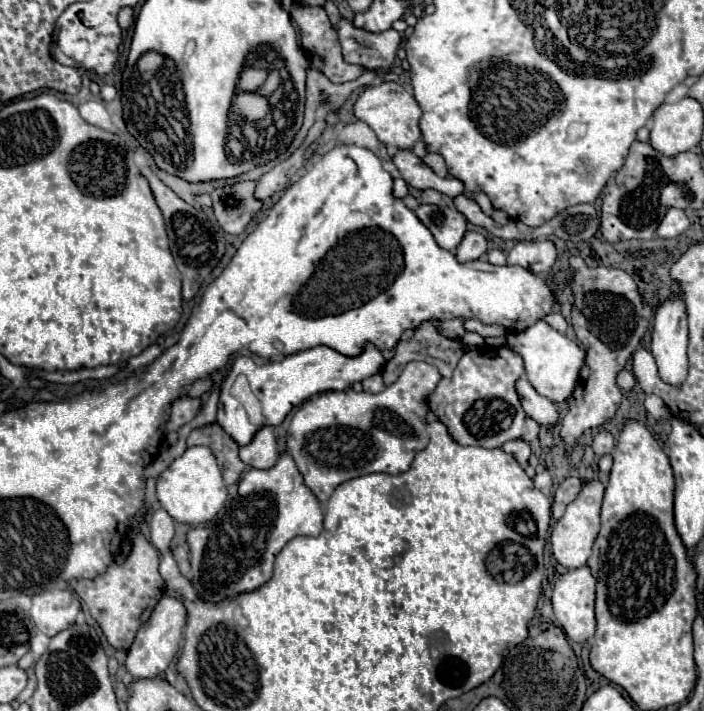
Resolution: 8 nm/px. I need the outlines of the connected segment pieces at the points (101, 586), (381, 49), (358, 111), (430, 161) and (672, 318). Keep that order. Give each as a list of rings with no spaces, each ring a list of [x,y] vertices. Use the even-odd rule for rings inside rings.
[[[133,521],[133,549],[123,565],[111,563],[109,569],[97,579],[73,579],[73,591],[87,603],[91,617],[101,627],[107,643],[115,649],[127,651],[135,639],[139,625],[147,619],[153,605],[161,599],[165,581],[159,575],[159,551],[137,531]]]
[[[341,19],[339,23],[339,43],[343,59],[353,65],[361,65],[367,71],[389,69],[395,63],[397,49],[403,45],[403,33],[387,29],[383,33],[369,33],[353,27],[351,21]]]
[[[381,83],[377,87],[367,87],[355,103],[355,117],[365,121],[383,145],[393,145],[397,149],[413,149],[413,145],[421,139],[421,109],[415,97],[407,93],[399,83]]]
[[[428,153],[424,158],[423,162],[431,167],[433,171],[442,177],[448,176],[448,170],[443,157],[436,153]]]
[[[681,297],[665,301],[657,315],[651,335],[651,355],[665,383],[681,387],[687,375],[687,315]]]

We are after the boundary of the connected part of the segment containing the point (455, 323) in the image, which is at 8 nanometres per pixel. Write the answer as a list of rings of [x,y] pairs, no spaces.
[[[463,319],[441,321],[441,323],[439,323],[439,331],[441,331],[441,335],[445,335],[445,337],[449,337],[449,339],[461,339],[461,337],[465,335]]]

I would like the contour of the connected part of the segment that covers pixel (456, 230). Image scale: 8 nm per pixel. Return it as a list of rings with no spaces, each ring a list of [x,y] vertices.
[[[421,203],[415,209],[415,215],[433,233],[437,245],[447,251],[455,251],[467,231],[467,221],[455,207]]]

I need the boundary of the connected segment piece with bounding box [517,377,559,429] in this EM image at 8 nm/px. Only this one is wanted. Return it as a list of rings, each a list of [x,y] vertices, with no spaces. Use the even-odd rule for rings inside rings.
[[[521,377],[521,379],[517,381],[517,391],[519,391],[519,397],[521,397],[521,403],[523,403],[525,413],[527,413],[533,421],[537,421],[539,425],[543,425],[543,427],[547,427],[547,429],[551,429],[551,427],[557,425],[557,421],[559,421],[557,407],[555,407],[549,399],[541,397],[541,395],[531,387],[531,383],[529,383],[525,377]]]

